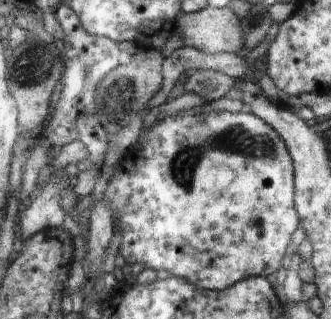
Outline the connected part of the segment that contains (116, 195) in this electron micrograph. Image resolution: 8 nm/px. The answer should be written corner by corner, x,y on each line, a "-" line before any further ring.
238,110
236,112
211,112
209,114
194,114
191,111
175,111
176,115
166,117
154,127
148,129
149,138
146,143
134,142
130,147
131,159
128,157
119,162
114,170
112,181
108,185
108,189
104,193
103,199
109,203
109,206
115,211
120,219
120,227
122,227
122,244
119,250
126,262
132,264
143,263
144,267
150,269
166,269
172,275
184,277
189,282
194,281
194,285
198,285
200,289
216,289
222,291
230,285
234,285
244,277
250,275
259,275
268,277
272,275
276,269
280,269
280,261
288,249
290,237
292,233
298,229
298,218
294,206
296,203
294,193
294,168
293,160
290,157
288,146
284,139
280,139
280,134
268,125
261,118
254,114
248,113
246,110

